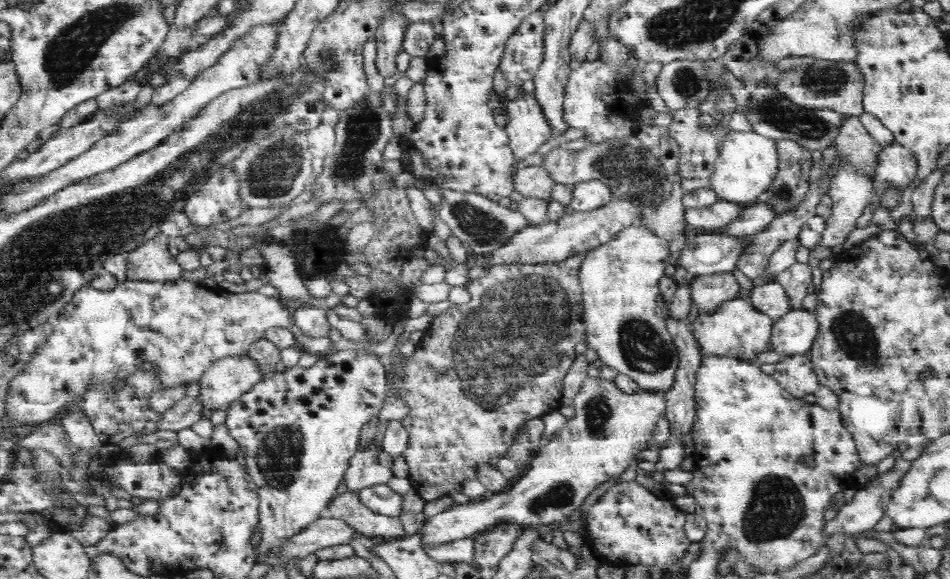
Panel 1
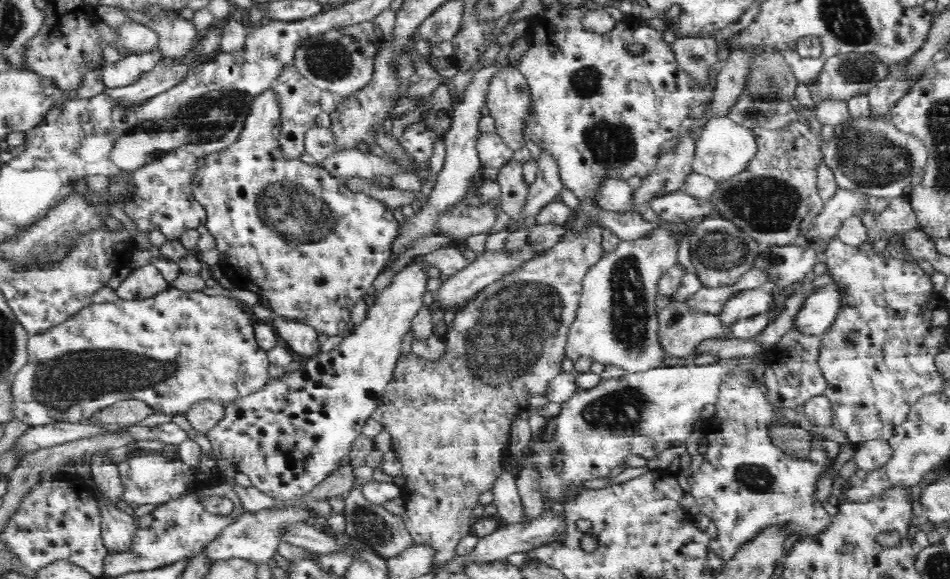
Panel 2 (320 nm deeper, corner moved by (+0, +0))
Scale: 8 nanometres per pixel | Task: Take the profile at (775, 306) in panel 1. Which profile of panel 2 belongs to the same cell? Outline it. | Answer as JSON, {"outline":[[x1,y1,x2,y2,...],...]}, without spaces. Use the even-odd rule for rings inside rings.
{"outline":[[769,288,755,289,736,294,726,302,723,312,718,315,726,326,744,318,757,315,767,315,774,304,774,298]]}

